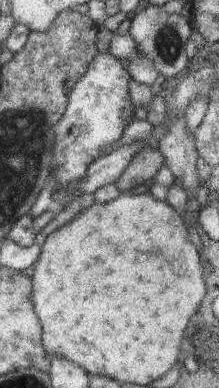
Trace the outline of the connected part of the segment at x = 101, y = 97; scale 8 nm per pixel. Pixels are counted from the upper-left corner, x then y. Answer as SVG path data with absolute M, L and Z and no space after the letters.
M106 52L90 61L84 75L75 83L68 96L67 109L55 129L52 155L58 190L82 181L90 163L122 137L124 129L132 120L132 103L128 95L130 76L126 69L122 69L122 63Z

